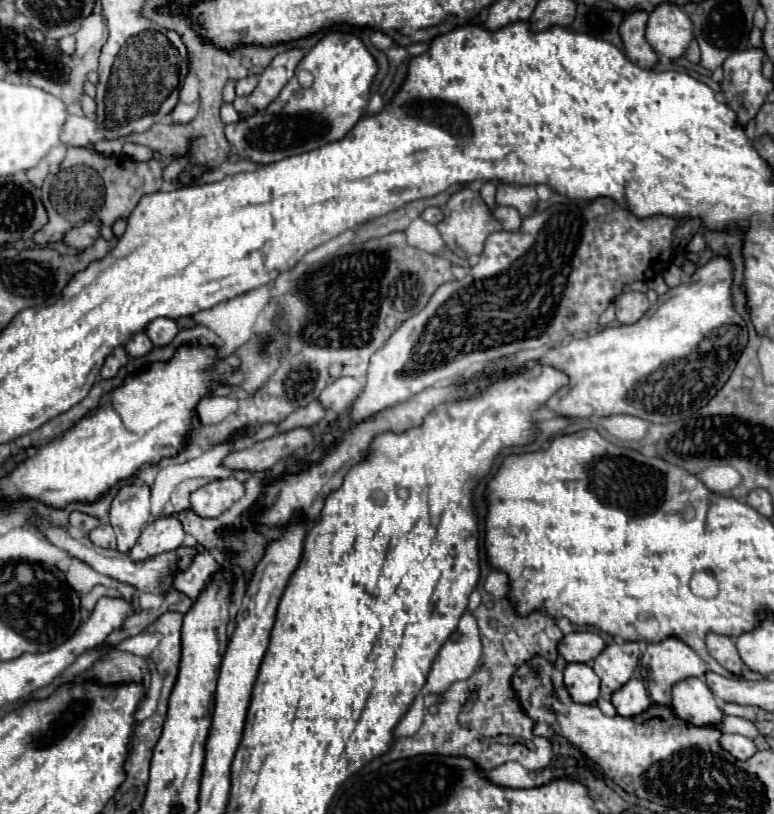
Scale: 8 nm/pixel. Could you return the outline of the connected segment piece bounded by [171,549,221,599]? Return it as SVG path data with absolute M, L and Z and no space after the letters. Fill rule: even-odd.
M203 549L191 557L189 569L173 571L173 585L171 587L189 595L191 599L197 599L197 595L203 591L203 587L207 585L211 575L219 569L221 569L219 561L211 555L209 549Z

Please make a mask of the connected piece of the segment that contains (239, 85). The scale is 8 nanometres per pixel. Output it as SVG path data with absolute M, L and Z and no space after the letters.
M245 77L245 79L239 79L239 81L235 83L235 91L237 91L239 97L249 95L255 87L257 87L257 77Z

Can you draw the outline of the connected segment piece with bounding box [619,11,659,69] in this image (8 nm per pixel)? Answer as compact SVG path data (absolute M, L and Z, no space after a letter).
M633 11L631 15L627 15L623 19L619 31L621 31L621 37L623 37L623 45L629 53L629 59L633 63L639 63L639 67L653 69L659 59L657 59L657 53L653 51L653 47L645 39L647 19L649 19L649 13Z

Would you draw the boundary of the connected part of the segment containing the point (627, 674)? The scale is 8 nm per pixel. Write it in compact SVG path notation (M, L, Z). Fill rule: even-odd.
M611 643L593 661L593 671L601 679L601 697L609 699L619 691L631 677L639 663L641 651L637 643Z

